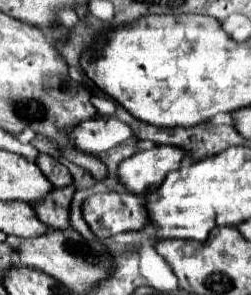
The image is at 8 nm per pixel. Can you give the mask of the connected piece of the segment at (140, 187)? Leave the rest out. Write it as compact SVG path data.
M153 146L137 152L119 166L119 182L133 194L149 194L159 188L167 172L181 166L189 158L187 150L175 146Z

